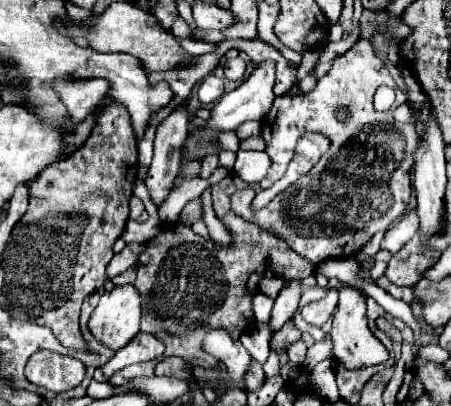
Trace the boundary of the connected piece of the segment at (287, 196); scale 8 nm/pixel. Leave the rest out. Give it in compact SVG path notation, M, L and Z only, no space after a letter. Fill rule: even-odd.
M357 40L345 54L337 56L333 68L315 84L307 94L283 94L275 98L271 112L267 114L263 128L267 136L265 152L271 158L271 168L261 186L273 186L295 152L295 142L305 132L321 132L331 136L331 150L299 178L293 186L277 194L263 210L251 212L249 204L256 193L252 188L238 190L231 196L231 208L237 216L259 224L263 230L283 238L299 256L309 258L313 264L321 264L327 258L355 256L379 230L385 232L393 220L397 220L411 198L411 164L415 146L385 148L383 126L393 124L393 112L405 102L405 94L389 76L383 60L377 58L369 40ZM379 86L395 90L397 98L385 112L373 108L373 96ZM343 112L343 120L337 114ZM353 230L355 234L343 234Z

